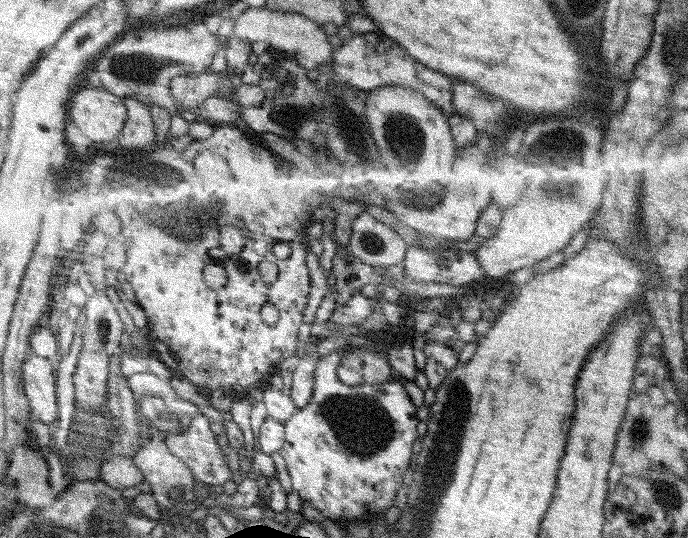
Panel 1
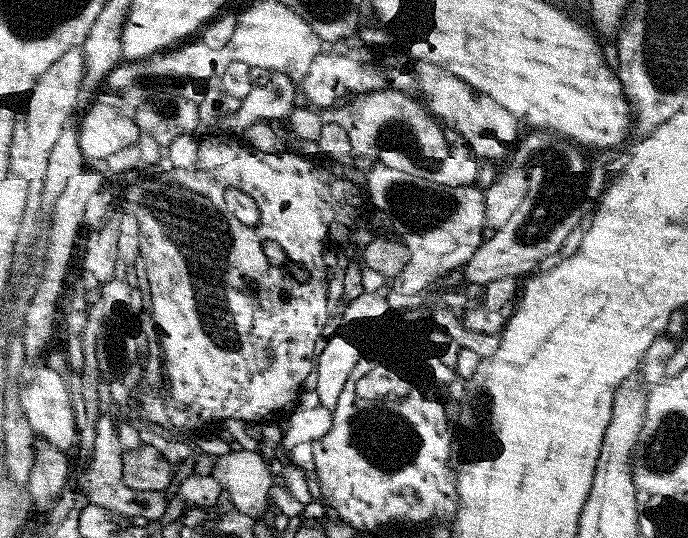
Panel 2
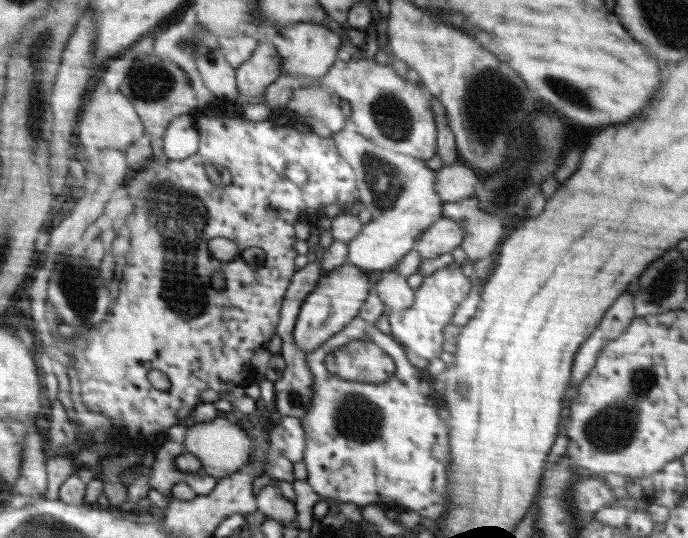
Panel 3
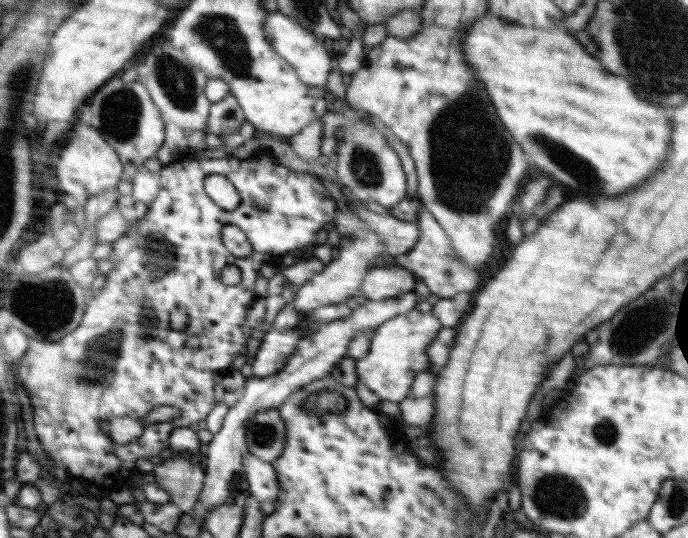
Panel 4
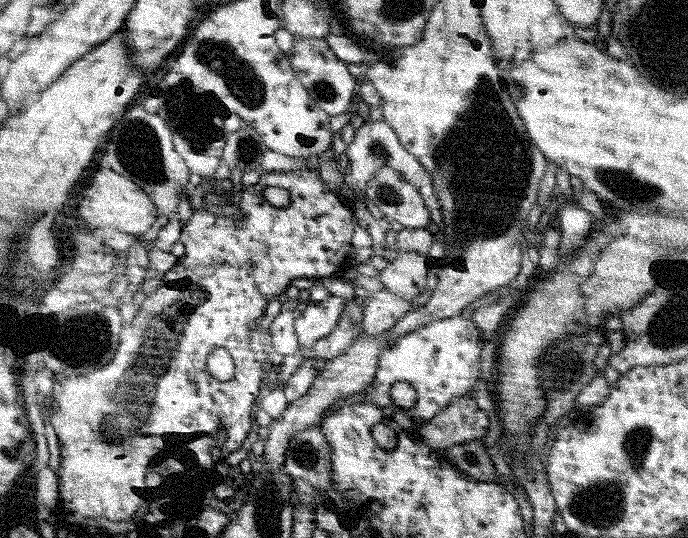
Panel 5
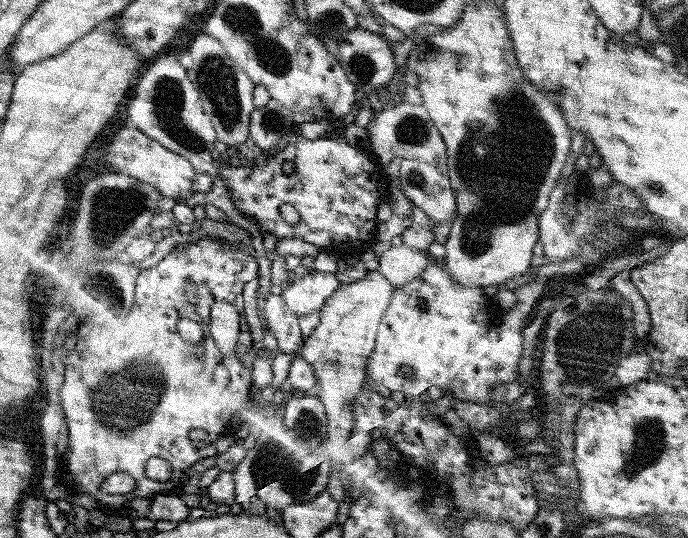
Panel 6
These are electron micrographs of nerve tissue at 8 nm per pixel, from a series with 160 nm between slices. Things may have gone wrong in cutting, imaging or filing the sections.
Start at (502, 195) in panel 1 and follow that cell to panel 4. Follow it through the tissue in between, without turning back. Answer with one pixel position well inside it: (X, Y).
(399, 238)

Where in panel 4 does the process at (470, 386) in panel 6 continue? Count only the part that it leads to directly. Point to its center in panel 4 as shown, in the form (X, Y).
(399, 352)

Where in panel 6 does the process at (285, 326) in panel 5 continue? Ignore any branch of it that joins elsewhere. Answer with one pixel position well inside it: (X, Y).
(285, 325)

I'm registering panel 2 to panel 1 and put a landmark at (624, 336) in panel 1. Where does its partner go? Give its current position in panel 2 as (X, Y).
(646, 343)

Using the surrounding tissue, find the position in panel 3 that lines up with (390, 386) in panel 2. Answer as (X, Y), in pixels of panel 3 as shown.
(363, 359)

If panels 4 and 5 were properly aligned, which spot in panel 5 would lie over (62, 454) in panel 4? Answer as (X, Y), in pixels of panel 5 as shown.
(99, 492)

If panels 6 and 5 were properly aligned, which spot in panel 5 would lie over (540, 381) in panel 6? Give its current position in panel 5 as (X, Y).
(517, 406)

